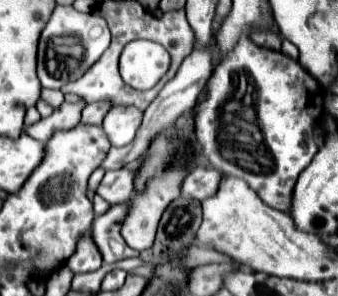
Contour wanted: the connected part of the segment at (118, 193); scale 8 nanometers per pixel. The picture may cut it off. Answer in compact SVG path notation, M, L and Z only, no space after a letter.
M117 169L107 171L97 193L109 201L111 205L127 203L135 191L135 171L133 169Z

